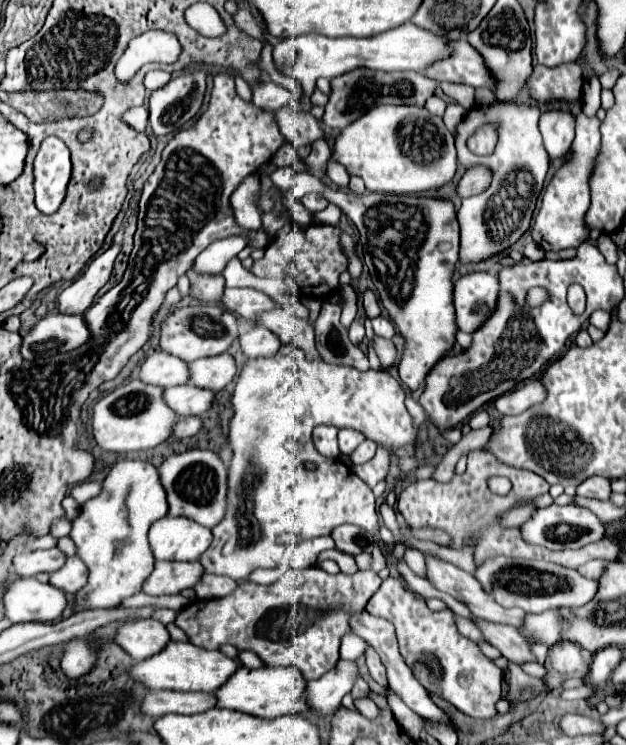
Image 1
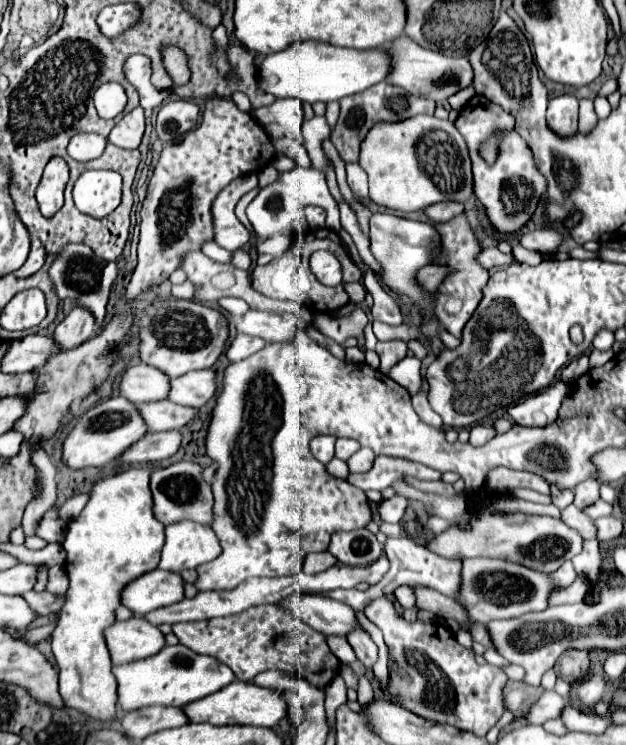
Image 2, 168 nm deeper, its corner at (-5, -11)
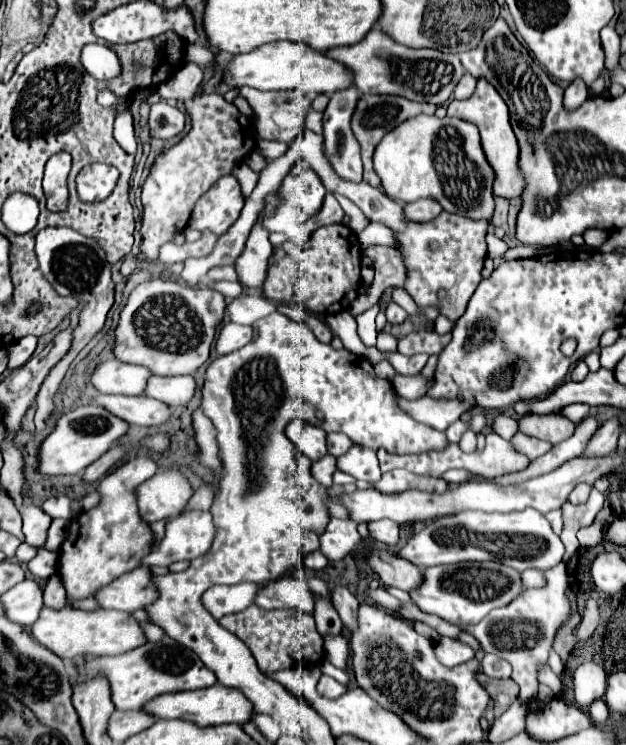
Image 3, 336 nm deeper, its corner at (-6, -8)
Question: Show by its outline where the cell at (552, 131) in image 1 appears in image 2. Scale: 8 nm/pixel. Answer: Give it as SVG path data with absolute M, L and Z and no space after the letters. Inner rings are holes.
M563 94L549 102L547 124L559 136L571 136L577 132L577 116L579 116L579 100L573 94Z

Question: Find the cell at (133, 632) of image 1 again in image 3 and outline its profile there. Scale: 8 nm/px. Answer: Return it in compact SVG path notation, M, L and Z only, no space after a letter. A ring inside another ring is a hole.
M44 607L40 611L38 621L32 625L32 635L38 643L54 651L58 657L70 661L74 657L100 657L100 655L120 655L132 651L146 643L144 629L132 617L132 613L124 611L80 611L72 607L64 607L62 611L54 611Z

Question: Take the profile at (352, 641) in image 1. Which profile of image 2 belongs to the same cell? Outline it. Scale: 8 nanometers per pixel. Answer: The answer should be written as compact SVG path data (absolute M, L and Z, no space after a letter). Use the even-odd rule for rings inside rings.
M327 636L327 644L331 652L339 658L341 664L351 664L355 660L355 654L351 652L351 644L347 644L345 638L341 636Z

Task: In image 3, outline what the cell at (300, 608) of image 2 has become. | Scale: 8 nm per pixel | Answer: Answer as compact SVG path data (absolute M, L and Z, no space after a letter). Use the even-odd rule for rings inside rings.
M282 577L266 583L256 597L256 605L262 609L298 609L308 615L314 615L314 601L316 595L312 589L296 577Z

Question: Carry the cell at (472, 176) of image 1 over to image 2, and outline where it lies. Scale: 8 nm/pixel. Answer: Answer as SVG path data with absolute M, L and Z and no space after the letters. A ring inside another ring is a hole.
M439 202L439 204L431 204L423 208L423 212L431 222L447 222L455 218L459 212L463 212L463 206L455 202Z

